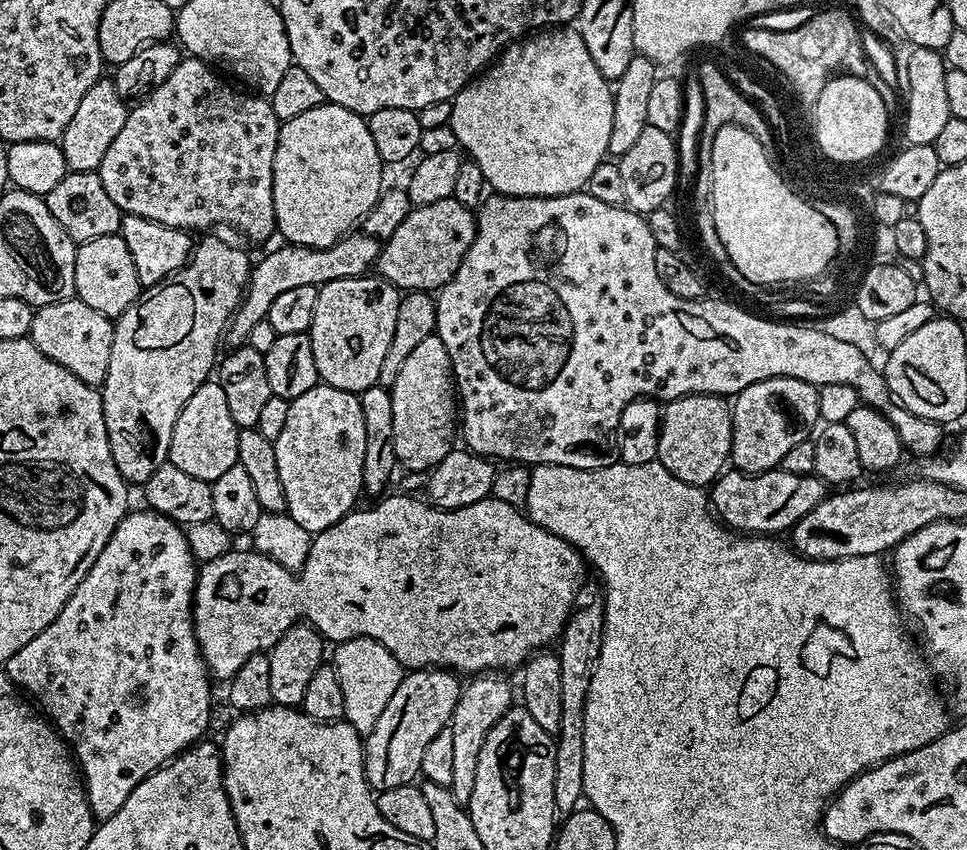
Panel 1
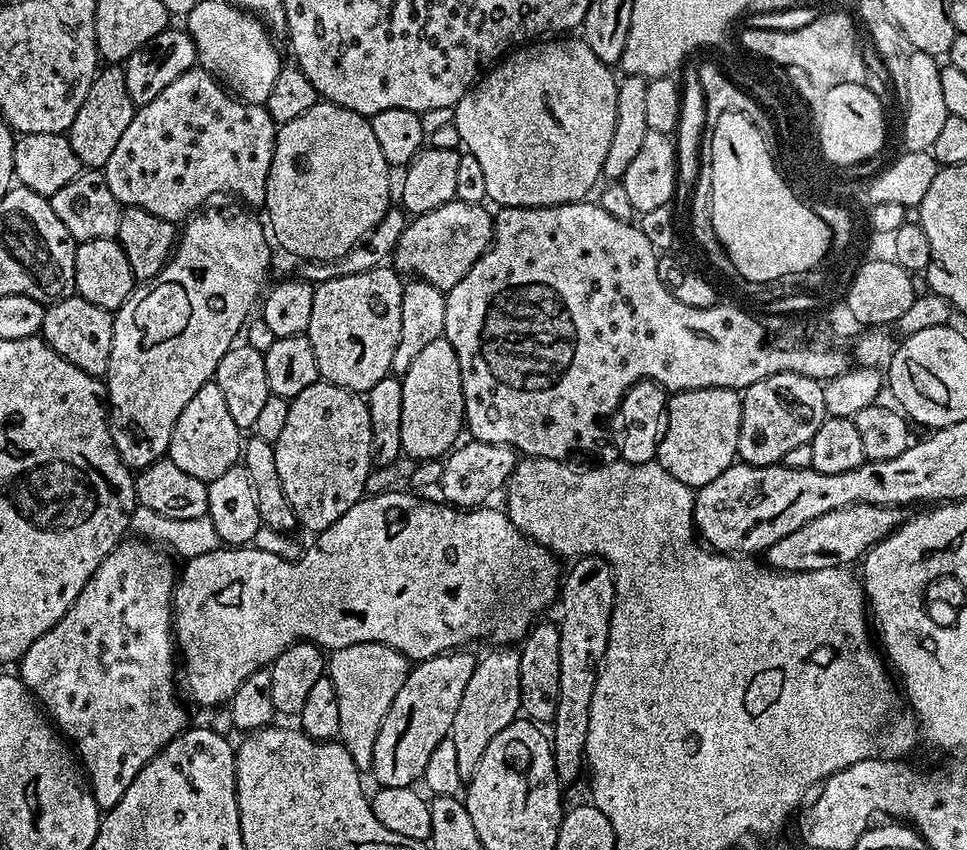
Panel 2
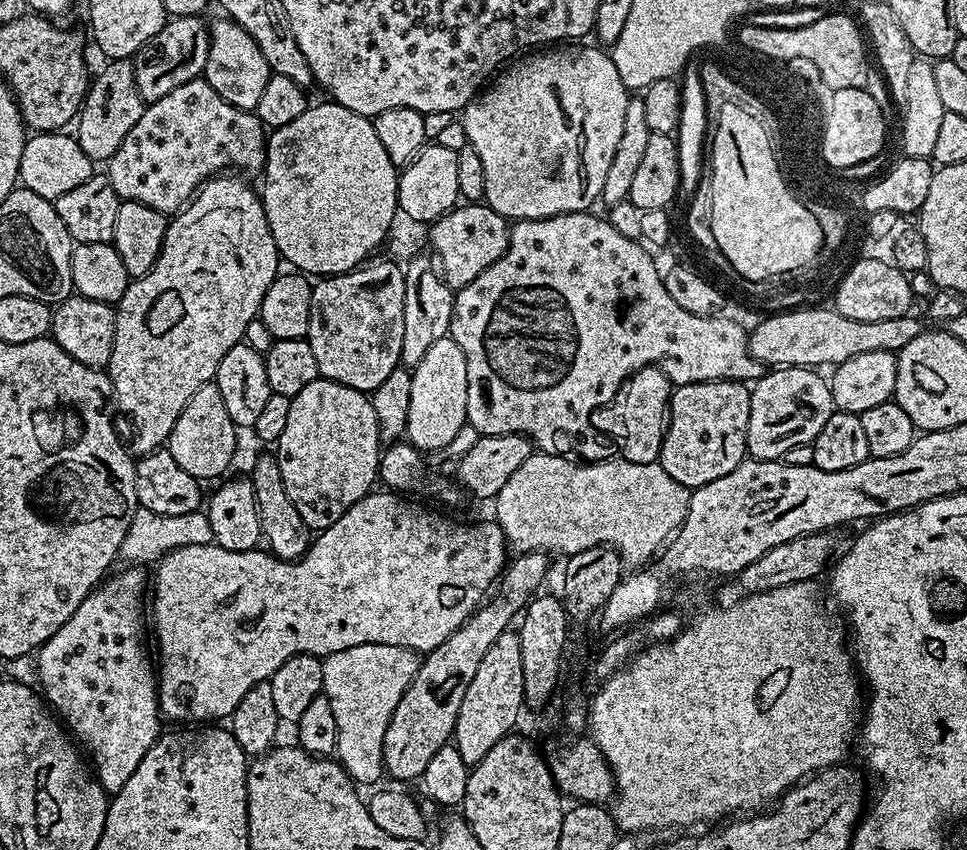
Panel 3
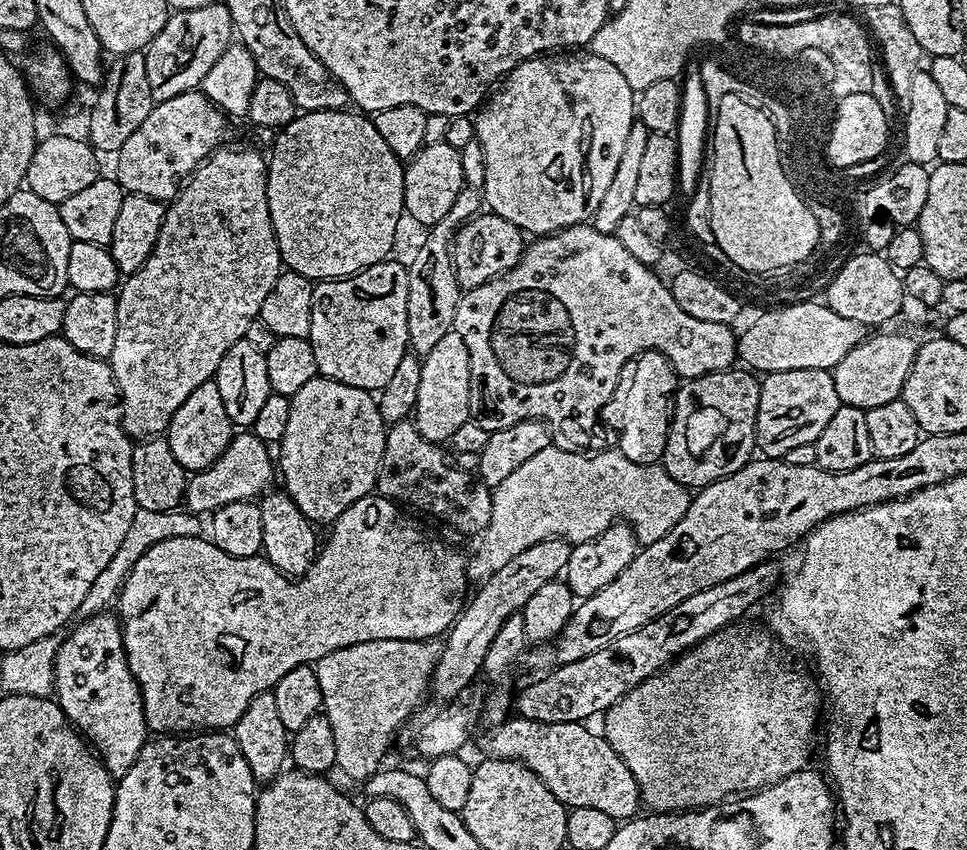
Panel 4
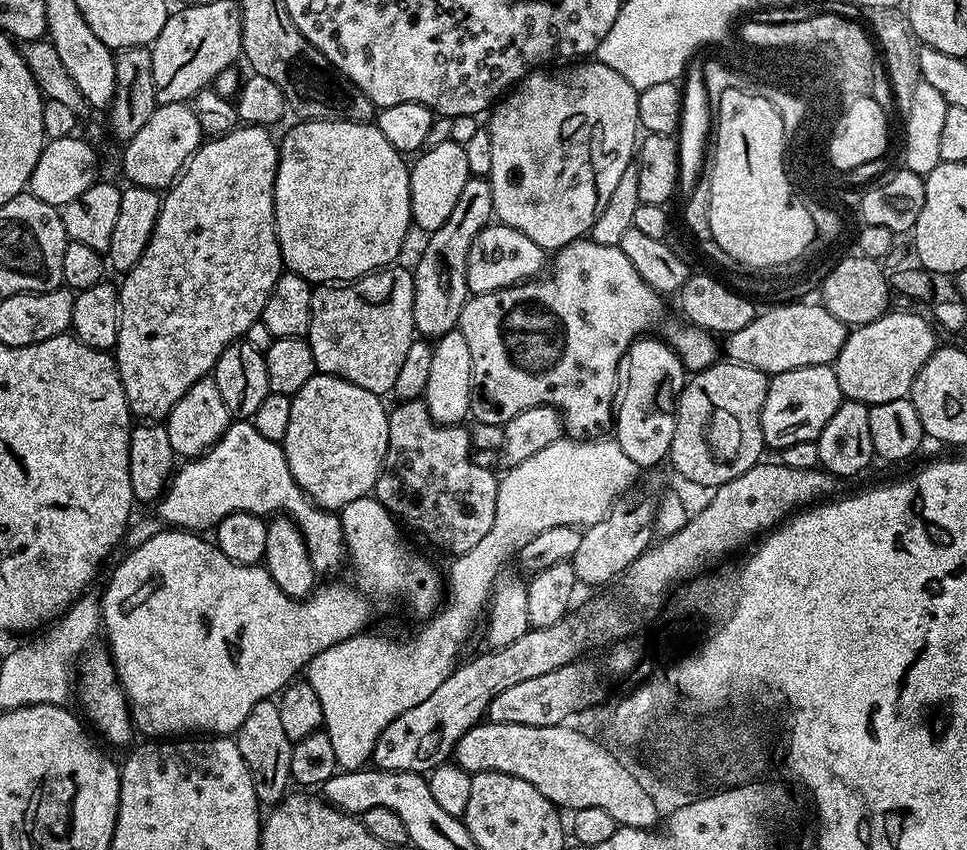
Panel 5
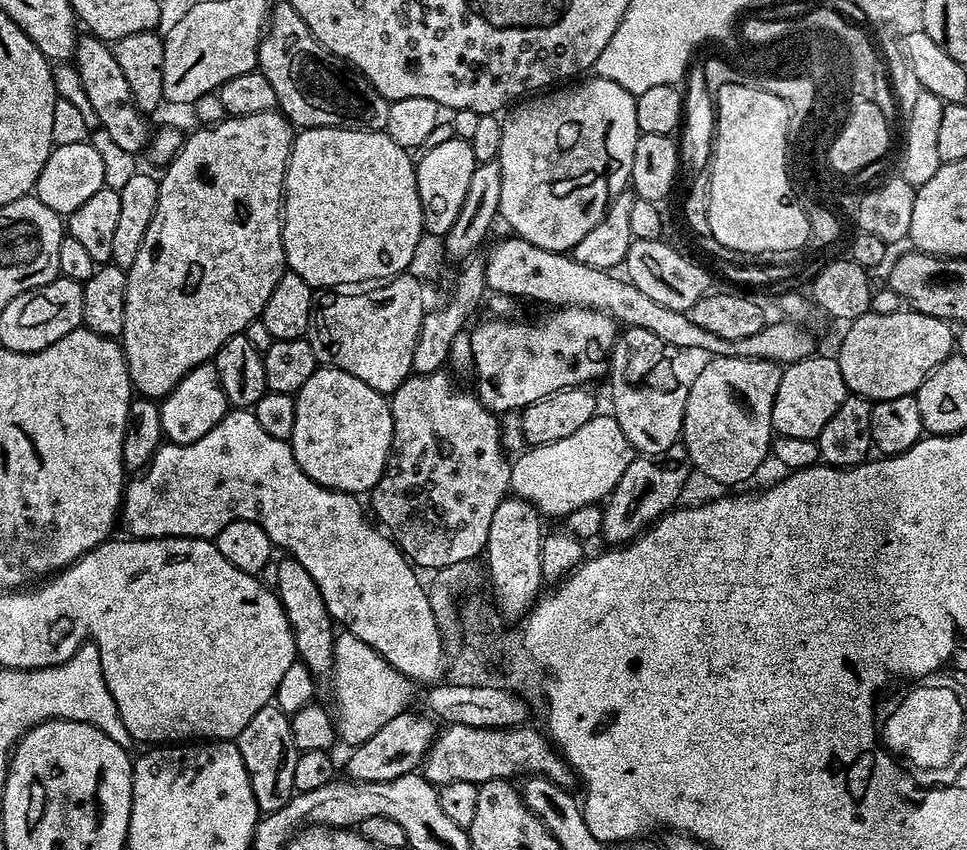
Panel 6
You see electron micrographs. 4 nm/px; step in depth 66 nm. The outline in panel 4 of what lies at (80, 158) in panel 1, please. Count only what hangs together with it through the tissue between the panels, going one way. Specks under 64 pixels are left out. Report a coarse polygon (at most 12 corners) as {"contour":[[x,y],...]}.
{"contour":[[143,51],[107,65],[87,142],[115,154],[154,103]]}

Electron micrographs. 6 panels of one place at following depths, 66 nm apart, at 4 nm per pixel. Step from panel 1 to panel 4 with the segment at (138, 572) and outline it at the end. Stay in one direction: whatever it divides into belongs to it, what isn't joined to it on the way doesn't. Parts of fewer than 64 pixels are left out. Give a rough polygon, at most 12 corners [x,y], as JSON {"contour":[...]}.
{"contour":[[105,610],[54,658],[54,699],[119,778],[148,723]]}

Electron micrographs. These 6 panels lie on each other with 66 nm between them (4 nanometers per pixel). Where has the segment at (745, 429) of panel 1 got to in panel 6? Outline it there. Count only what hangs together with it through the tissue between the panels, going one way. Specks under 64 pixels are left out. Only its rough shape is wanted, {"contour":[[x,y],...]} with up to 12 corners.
{"contour":[[835,355],[784,368],[776,436],[816,440],[849,396]]}

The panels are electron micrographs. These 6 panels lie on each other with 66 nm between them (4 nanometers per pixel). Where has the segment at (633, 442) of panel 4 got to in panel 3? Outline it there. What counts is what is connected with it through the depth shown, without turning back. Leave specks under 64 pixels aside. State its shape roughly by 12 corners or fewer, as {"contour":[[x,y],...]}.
{"contour":[[635,372],[592,416],[635,464],[659,461],[673,384]]}

